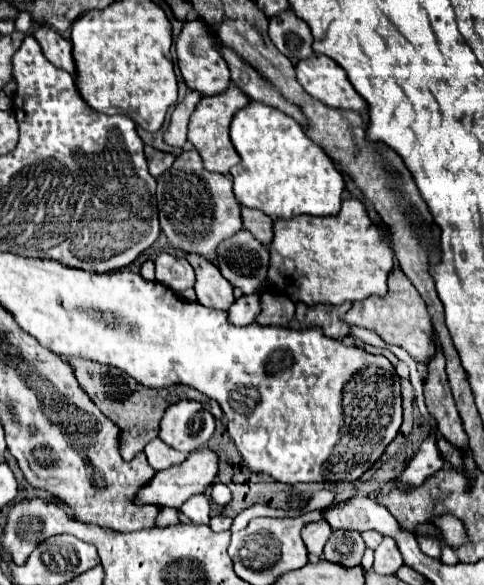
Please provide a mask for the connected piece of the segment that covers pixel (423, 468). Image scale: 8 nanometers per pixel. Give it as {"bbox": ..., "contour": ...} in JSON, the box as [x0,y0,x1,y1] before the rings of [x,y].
{"bbox":[398,431,444,489],"contour":[[[430,431],[430,435],[422,441],[420,451],[414,455],[414,459],[408,463],[408,467],[398,477],[400,489],[406,489],[408,485],[420,485],[426,477],[434,475],[444,467],[444,457],[438,451],[438,433]]]}

